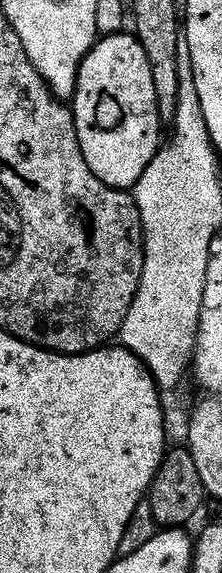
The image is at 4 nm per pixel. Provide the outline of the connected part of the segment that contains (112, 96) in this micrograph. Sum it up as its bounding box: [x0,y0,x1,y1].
[69,33,161,190]

